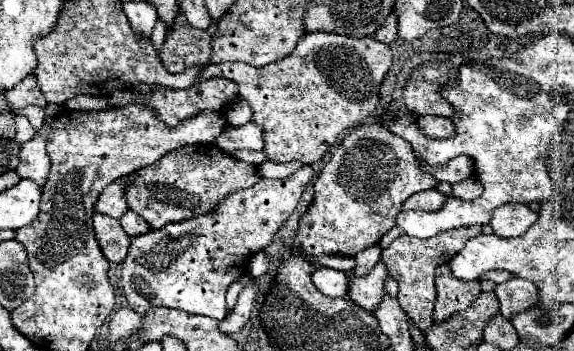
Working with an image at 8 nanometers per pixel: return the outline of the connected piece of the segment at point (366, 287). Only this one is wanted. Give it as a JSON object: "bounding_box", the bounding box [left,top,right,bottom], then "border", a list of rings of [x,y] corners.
{"bounding_box":[350,261,390,313],"border":[[[378,261],[372,273],[368,273],[368,277],[350,279],[352,281],[350,299],[358,303],[362,309],[366,309],[368,313],[376,313],[386,291],[386,277],[390,277],[390,271],[386,269],[384,261]]]}

